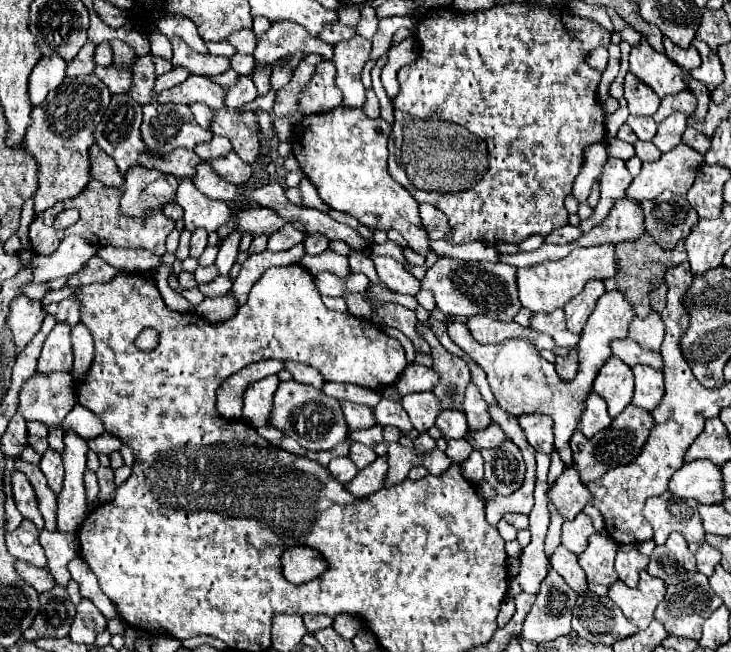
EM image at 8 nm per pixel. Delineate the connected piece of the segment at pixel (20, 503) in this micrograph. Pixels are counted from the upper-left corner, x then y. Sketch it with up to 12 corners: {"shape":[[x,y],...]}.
{"shape":[[16,471],[12,479],[18,511],[42,531],[38,509],[28,477]]}

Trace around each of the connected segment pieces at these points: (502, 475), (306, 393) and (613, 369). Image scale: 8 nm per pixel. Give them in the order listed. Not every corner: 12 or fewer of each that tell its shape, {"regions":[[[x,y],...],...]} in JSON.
{"regions":[[[510,439],[482,449],[486,481],[508,495],[524,481],[524,459]],[[298,381],[280,383],[270,425],[304,449],[348,435],[340,401]],[[610,357],[592,391],[614,419],[632,401],[630,367]]]}

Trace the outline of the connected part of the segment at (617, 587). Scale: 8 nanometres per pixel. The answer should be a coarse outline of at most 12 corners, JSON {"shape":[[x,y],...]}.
{"shape":[[642,571],[636,589],[622,581],[608,597],[638,629],[652,623],[664,581]]}

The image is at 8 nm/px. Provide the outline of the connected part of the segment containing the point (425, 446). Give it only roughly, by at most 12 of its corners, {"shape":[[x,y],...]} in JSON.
{"shape":[[428,433],[414,439],[416,451],[428,453],[436,447],[436,441]]}

